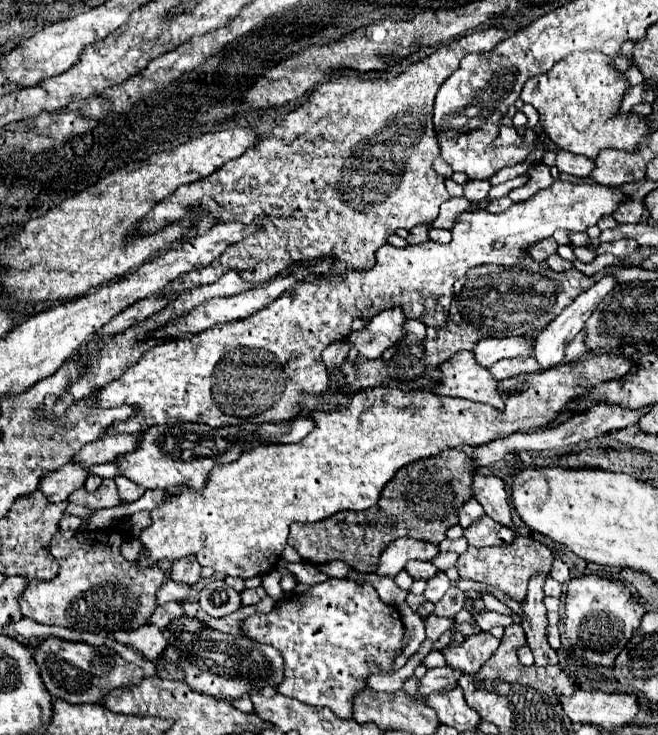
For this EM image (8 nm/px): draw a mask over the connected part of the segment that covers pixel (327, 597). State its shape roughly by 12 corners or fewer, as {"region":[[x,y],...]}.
{"region":[[326,579],[240,623],[284,657],[278,693],[350,719],[404,627]]}

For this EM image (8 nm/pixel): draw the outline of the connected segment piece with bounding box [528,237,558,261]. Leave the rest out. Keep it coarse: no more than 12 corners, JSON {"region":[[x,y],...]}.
{"region":[[552,237],[534,243],[528,251],[534,259],[544,261],[556,251]]}

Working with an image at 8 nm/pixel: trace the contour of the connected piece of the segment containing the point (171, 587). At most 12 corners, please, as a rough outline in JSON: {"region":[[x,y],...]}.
{"region":[[166,581],[158,591],[158,605],[182,601],[192,591],[190,585]]}

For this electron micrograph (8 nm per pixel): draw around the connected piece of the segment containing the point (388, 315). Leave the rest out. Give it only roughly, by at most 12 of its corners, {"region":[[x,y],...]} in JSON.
{"region":[[400,307],[372,317],[346,341],[360,359],[378,359],[404,335]]}

